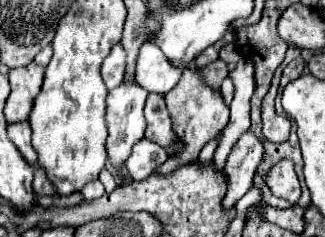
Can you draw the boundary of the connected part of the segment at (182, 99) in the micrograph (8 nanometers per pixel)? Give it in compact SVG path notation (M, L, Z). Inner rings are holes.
M188 68L188 72L184 72L180 84L176 84L176 88L166 94L166 104L168 104L170 116L172 116L174 132L182 140L184 150L182 150L182 154L172 156L156 172L170 172L170 170L174 170L180 164L192 162L200 154L202 146L206 142L210 142L218 132L222 132L226 128L228 120L230 120L230 108L224 104L222 92L220 90L214 90L208 84L204 84L202 74L200 74L200 68Z

